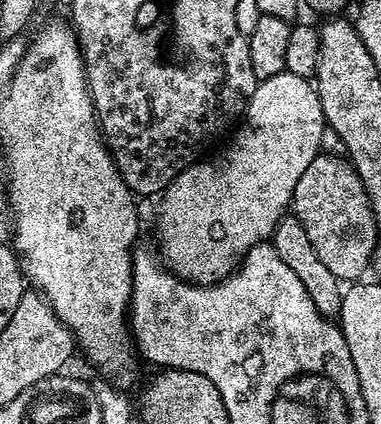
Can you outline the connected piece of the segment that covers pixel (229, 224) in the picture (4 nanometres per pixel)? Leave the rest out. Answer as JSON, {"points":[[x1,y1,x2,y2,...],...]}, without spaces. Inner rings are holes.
{"points":[[287,70,259,81,239,128,236,141,221,156,183,168,164,189,159,201,159,255,180,279,201,286,215,284,232,275,255,244,263,244,271,237,278,222,289,211,298,178,302,178,306,166,321,155,320,143,324,140,326,125,315,83,309,77,290,74]]}

